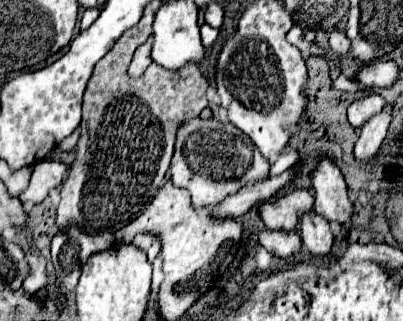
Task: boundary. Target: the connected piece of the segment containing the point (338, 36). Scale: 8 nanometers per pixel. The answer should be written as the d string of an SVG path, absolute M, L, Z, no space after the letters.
M340 27L332 29L332 33L330 33L330 49L336 55L336 59L340 59L342 55L348 55L348 51L350 51L348 37L346 37L346 33Z

